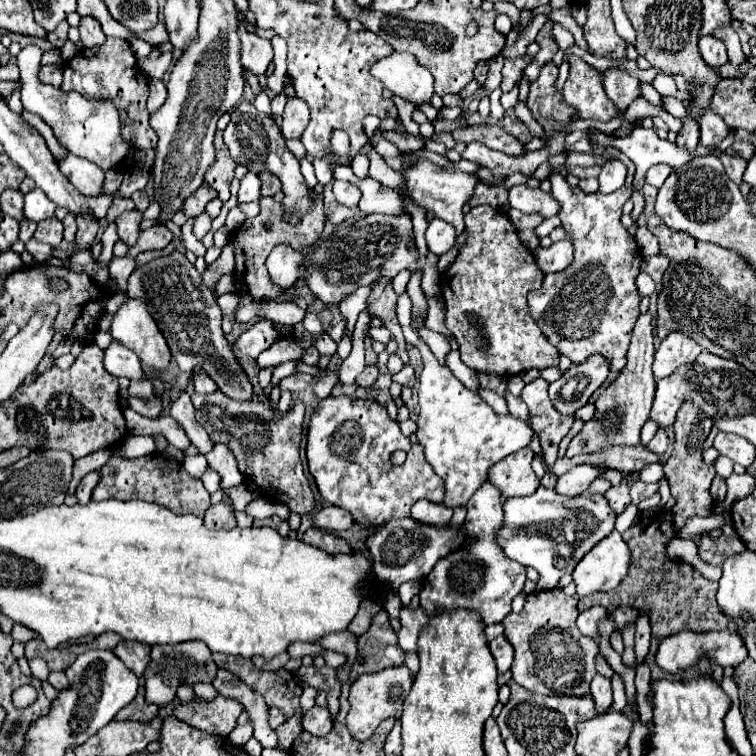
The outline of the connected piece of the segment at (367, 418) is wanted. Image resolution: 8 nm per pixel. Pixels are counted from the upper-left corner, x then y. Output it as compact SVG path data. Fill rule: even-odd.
M342 397L342 401L320 401L308 425L306 457L308 469L316 479L322 499L350 511L354 523L358 523L362 529L380 529L392 519L410 517L410 507L420 499L428 499L432 503L442 503L444 499L444 481L424 459L424 447L420 447L420 443L412 443L406 435L402 435L398 423L386 413L386 407L378 405L372 399ZM396 449L404 449L408 453L406 463L400 467L390 465L390 455Z

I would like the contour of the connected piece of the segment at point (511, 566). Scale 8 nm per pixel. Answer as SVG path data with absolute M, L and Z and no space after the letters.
M486 481L476 495L472 495L466 509L468 515L460 533L468 539L468 543L464 543L464 549L460 547L460 551L452 551L452 555L440 559L440 563L436 563L436 567L428 573L420 591L420 607L428 617L438 611L464 607L480 613L484 625L502 623L502 619L510 613L512 599L524 589L526 567L508 559L496 543L496 531L504 527L504 511L500 491L494 485Z

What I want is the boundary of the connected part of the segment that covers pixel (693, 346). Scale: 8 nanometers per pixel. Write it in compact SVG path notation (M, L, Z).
M678 331L668 333L668 337L660 343L654 355L654 367L652 367L654 377L662 379L672 375L676 367L696 361L700 353L702 353L702 347L694 339L688 339L686 335L680 335Z

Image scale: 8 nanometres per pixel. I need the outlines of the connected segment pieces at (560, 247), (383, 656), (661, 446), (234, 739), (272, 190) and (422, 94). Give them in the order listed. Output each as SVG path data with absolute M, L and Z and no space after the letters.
M564 239L564 241L552 243L550 247L536 249L534 257L542 273L556 273L556 271L564 271L572 263L574 247L570 241Z
M382 609L374 617L368 633L360 635L358 639L358 657L350 673L350 683L360 675L376 673L386 667L398 665L404 665L404 651L398 647L396 633L390 627L390 617Z
M658 429L658 433L654 435L654 439L648 443L648 449L654 451L656 455L662 455L668 449L668 435L664 429Z
M237 725L234 730L228 735L228 740L233 746L243 748L252 736L252 726Z
M262 173L260 179L262 179L262 197L264 195L276 195L282 189L280 179L276 179L276 175L272 175L272 173Z
M394 51L392 55L378 59L370 67L370 75L410 103L428 103L434 93L430 71L416 63L416 57L406 51Z

